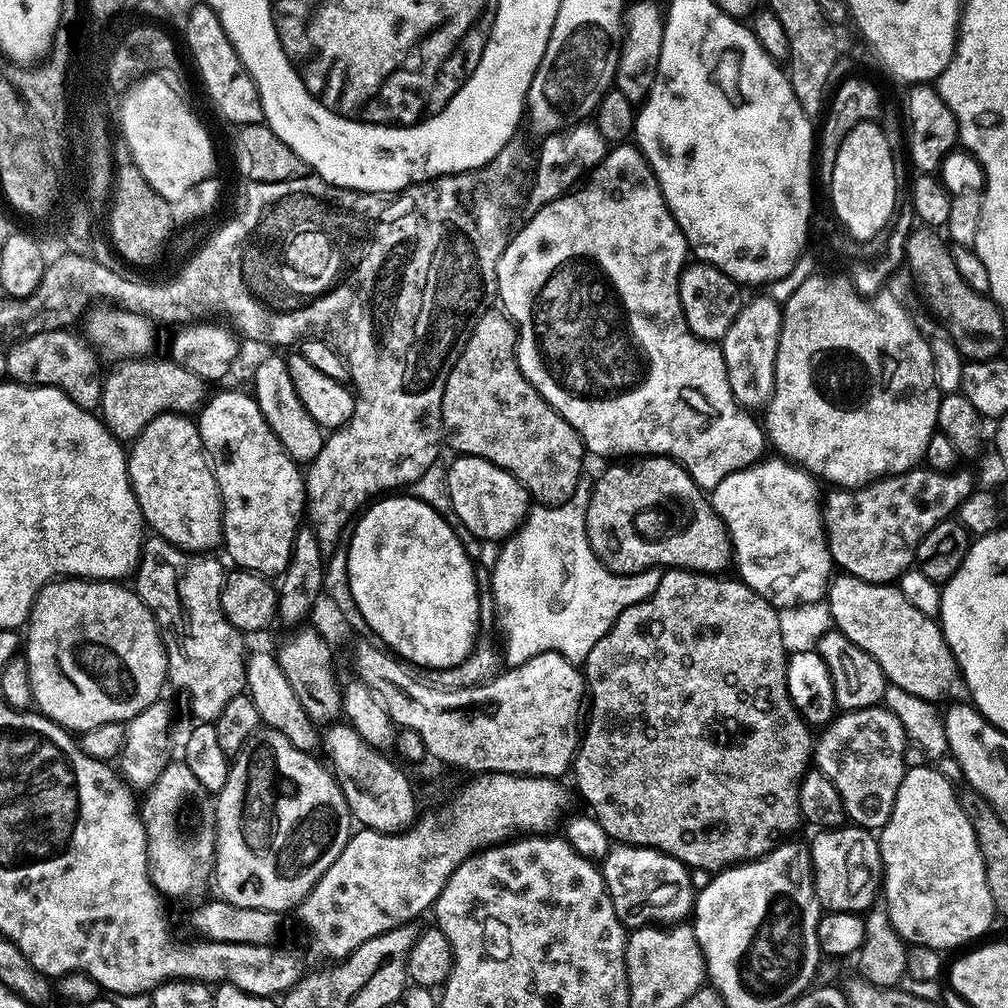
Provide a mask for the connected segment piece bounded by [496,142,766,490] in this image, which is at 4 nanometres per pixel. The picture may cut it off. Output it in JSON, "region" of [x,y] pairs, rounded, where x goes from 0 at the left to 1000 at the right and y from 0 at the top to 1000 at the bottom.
{"region":[[[616,141],[604,150],[592,167],[570,188],[555,194],[550,200],[531,207],[528,215],[511,231],[507,231],[504,243],[494,256],[492,269],[492,294],[501,313],[512,323],[512,354],[518,371],[542,395],[542,399],[577,435],[580,445],[591,452],[623,452],[632,448],[632,453],[664,452],[674,458],[688,474],[695,486],[705,486],[724,470],[755,455],[760,445],[760,429],[749,412],[734,403],[724,387],[724,375],[718,358],[718,346],[713,340],[692,335],[685,327],[679,314],[673,292],[675,273],[684,257],[683,241],[665,212],[661,196],[655,188],[653,177],[647,171],[643,159],[627,141]]]}

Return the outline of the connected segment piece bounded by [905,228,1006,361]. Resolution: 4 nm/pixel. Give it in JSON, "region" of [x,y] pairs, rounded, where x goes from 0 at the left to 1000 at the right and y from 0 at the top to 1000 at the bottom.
{"region":[[[909,226],[906,227],[899,239],[898,259],[903,266],[905,280],[910,292],[917,300],[918,304],[932,316],[937,322],[947,342],[950,343],[952,352],[959,358],[976,358],[987,356],[993,349],[998,335],[997,314],[994,313],[992,307],[985,301],[983,295],[977,291],[966,288],[964,284],[952,272],[946,262],[944,249],[938,237],[926,227]]]}

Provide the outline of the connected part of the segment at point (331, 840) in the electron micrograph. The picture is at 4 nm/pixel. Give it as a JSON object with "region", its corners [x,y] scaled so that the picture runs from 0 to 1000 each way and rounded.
{"region":[[[261,720],[255,722],[248,732],[239,740],[237,746],[229,751],[224,780],[213,791],[214,795],[214,859],[212,862],[212,881],[216,884],[217,892],[228,895],[232,899],[244,899],[252,903],[264,903],[265,905],[285,906],[285,901],[293,902],[308,887],[308,883],[331,859],[331,851],[339,847],[339,843],[345,838],[345,832],[348,831],[351,824],[351,813],[347,803],[344,800],[343,792],[337,783],[336,776],[324,761],[322,763],[313,755],[314,751],[309,746],[301,746],[280,728],[271,722]]]}

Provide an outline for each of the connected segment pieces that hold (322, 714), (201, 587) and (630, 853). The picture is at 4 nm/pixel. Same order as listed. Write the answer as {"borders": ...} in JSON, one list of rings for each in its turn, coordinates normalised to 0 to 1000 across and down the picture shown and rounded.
{"borders":[[[[302,623],[299,627],[290,625],[286,632],[278,639],[278,644],[273,644],[272,650],[276,661],[280,661],[280,669],[284,669],[292,688],[296,688],[296,696],[300,696],[300,704],[308,708],[308,712],[314,716],[329,716],[338,709],[341,701],[341,691],[339,689],[339,681],[333,677],[333,671],[329,668],[329,643],[321,636],[321,631],[317,627],[313,627],[310,623]]],[[[154,530],[148,531],[143,537],[143,544],[139,548],[139,558],[135,561],[133,568],[133,586],[138,591],[139,596],[149,604],[155,614],[155,619],[158,621],[163,633],[164,640],[170,641],[172,644],[179,643],[179,647],[183,650],[183,655],[175,655],[175,653],[168,654],[167,656],[167,673],[166,678],[171,679],[179,687],[184,687],[187,689],[187,702],[195,711],[193,712],[198,716],[213,716],[214,713],[220,708],[220,704],[224,702],[224,696],[228,692],[239,689],[243,686],[242,678],[244,677],[244,667],[242,660],[244,658],[244,646],[242,647],[243,632],[227,615],[222,612],[222,606],[218,600],[218,586],[222,580],[222,572],[224,570],[224,563],[221,563],[216,557],[213,556],[213,551],[203,550],[201,548],[187,548],[181,544],[174,544],[169,538],[165,538],[160,532]]],[[[608,836],[597,854],[599,877],[603,880],[613,911],[623,923],[640,919],[666,919],[678,914],[682,910],[679,908],[682,905],[684,908],[688,901],[688,882],[683,867],[684,862],[676,853],[648,841],[635,841],[632,837]]]]}

